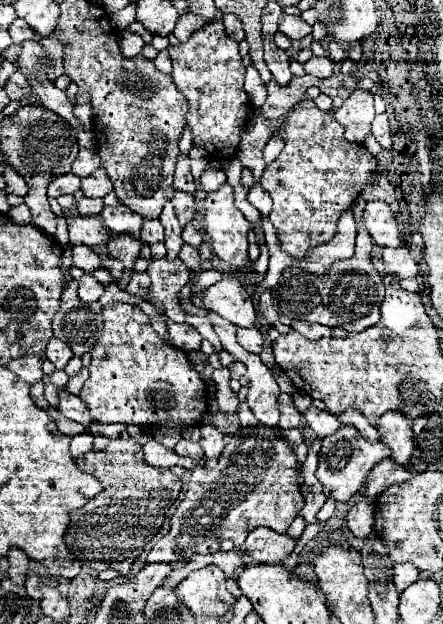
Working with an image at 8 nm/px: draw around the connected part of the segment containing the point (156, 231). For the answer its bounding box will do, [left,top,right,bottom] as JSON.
[143,220,163,244]

